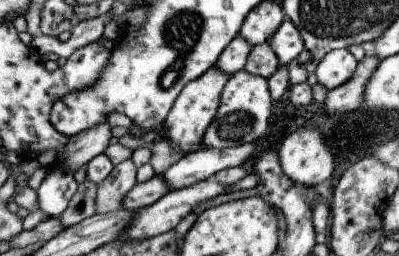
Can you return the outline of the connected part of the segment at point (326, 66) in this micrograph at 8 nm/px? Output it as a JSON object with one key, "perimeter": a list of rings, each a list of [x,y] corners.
{"perimeter":[[[336,49],[328,52],[314,68],[318,84],[326,90],[337,88],[352,78],[358,62],[348,50]]]}

